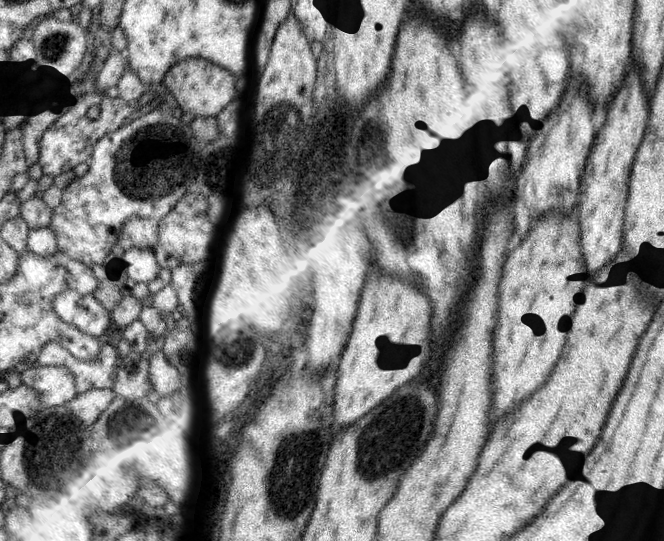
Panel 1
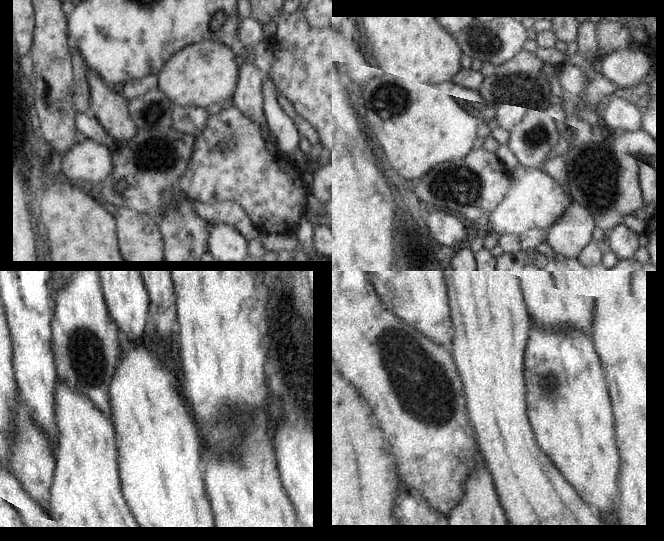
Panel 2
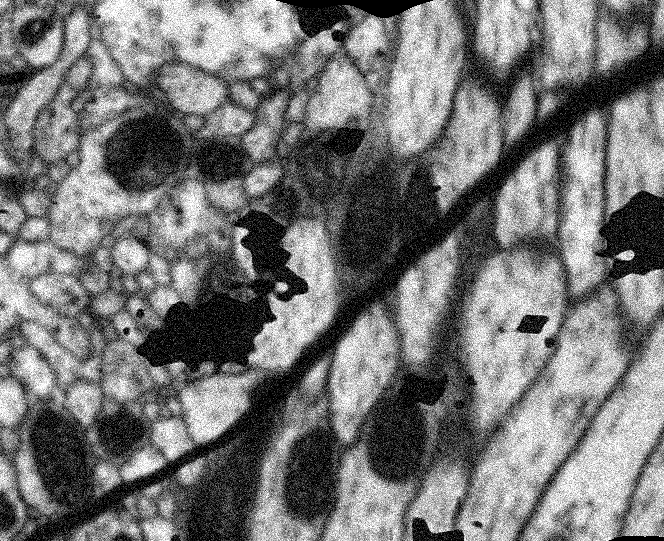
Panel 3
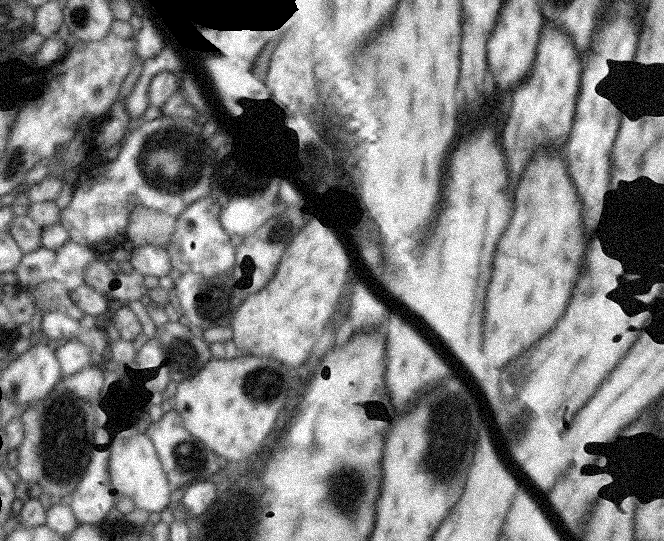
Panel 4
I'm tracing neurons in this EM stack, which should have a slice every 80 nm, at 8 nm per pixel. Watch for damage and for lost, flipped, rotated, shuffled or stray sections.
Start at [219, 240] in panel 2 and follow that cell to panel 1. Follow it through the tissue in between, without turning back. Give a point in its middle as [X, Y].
[141, 265]

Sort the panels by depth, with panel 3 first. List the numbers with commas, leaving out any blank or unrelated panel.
3, 1, 4, 2

